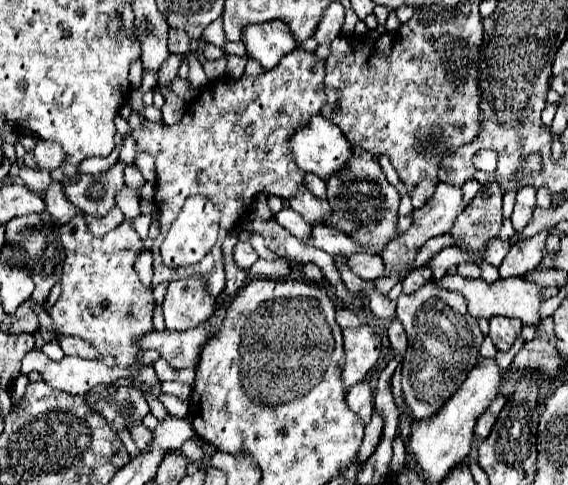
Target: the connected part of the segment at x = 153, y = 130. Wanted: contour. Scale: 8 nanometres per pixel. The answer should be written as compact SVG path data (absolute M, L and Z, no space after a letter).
M297 47L291 55L285 55L275 69L263 71L259 77L243 75L241 79L219 79L215 85L211 83L201 91L197 101L187 107L187 113L179 123L167 127L163 123L145 121L145 125L133 133L137 147L151 153L155 159L155 203L161 213L159 227L165 227L153 241L153 285L165 279L159 245L187 197L199 195L211 199L221 211L221 229L215 249L195 265L195 271L183 271L179 277L191 273L207 275L213 283L211 293L217 297L225 287L221 241L235 227L237 219L243 217L257 193L291 199L301 187L305 187L305 173L297 167L289 143L291 137L303 129L311 117L319 115L325 105L323 65L325 63L313 53Z

